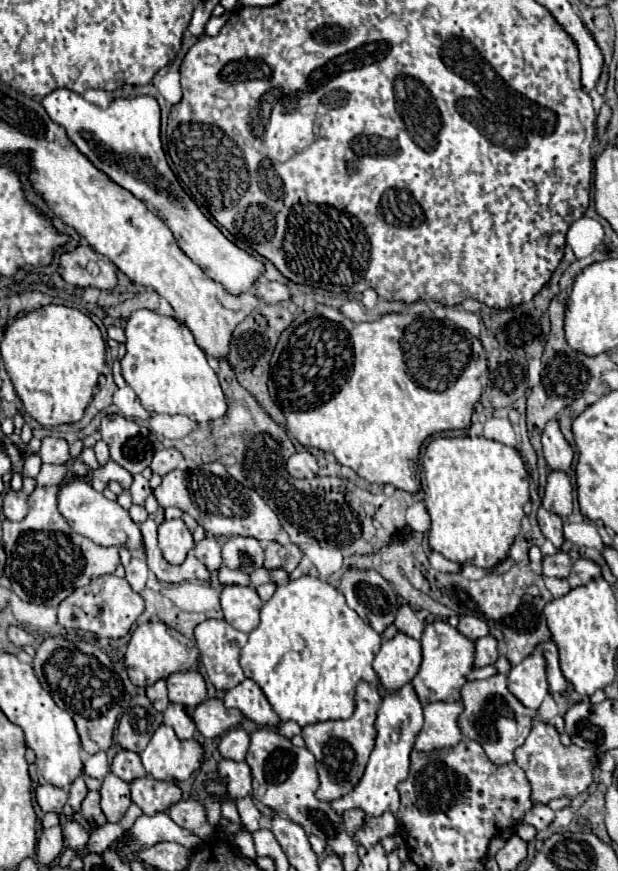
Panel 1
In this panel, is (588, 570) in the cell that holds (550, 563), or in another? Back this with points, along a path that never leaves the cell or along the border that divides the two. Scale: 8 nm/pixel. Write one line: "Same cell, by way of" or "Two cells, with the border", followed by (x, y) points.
Two cells, with the border (568, 579), (568, 576), (571, 576), (573, 561)

